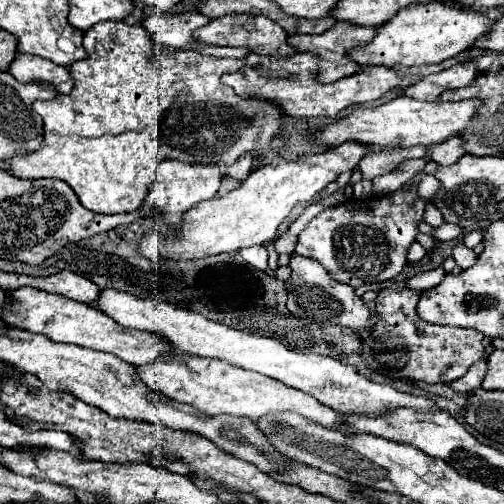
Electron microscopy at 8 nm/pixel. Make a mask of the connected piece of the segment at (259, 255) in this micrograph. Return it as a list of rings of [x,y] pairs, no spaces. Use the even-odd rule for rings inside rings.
[[[249,246],[249,248],[239,250],[239,254],[245,258],[247,264],[259,270],[267,270],[267,248],[265,246]]]

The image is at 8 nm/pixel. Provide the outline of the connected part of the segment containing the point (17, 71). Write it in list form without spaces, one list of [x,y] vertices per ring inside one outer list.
[[[17,52],[7,72],[21,84],[29,84],[29,82],[49,84],[57,94],[69,94],[73,88],[73,80],[67,74],[67,68],[31,54]]]

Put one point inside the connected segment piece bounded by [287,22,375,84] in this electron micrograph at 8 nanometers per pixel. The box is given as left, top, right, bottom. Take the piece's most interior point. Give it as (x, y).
(331, 47)

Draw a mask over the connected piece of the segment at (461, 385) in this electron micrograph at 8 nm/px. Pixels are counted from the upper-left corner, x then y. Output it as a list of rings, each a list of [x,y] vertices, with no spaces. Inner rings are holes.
[[[479,360],[479,362],[475,362],[475,364],[469,368],[469,372],[467,372],[463,378],[451,382],[451,388],[453,388],[455,392],[467,394],[469,390],[475,390],[475,388],[481,386],[481,382],[483,382],[483,378],[485,378],[485,372],[487,372],[487,362],[485,362],[485,360]]]

